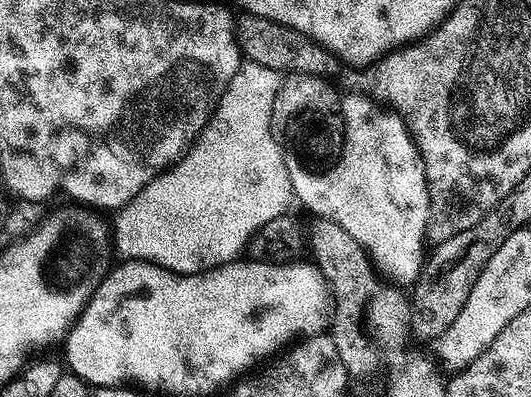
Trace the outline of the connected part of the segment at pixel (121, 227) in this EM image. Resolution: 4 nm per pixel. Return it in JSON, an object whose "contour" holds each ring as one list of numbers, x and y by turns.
{"contour":[[253,61,241,62,238,73,230,81,230,85,222,93,222,97,216,102,216,109,212,113,212,118,208,120,205,127,200,130,195,143,154,181,150,181,146,186,135,195,133,199,119,208,116,219,116,251,120,257,127,257,132,261,142,263,153,263,159,267,166,268,167,271,173,271,175,275,196,275,199,271,208,271,212,267,221,267,223,263,230,263,241,258,240,255,251,244,253,235,258,228,266,225,266,221,274,221,274,217,285,214,288,208,288,167,284,164,284,155,280,152,281,144,272,135,272,126,270,117,274,109,274,97,280,88,281,72,272,67,258,64]]}

